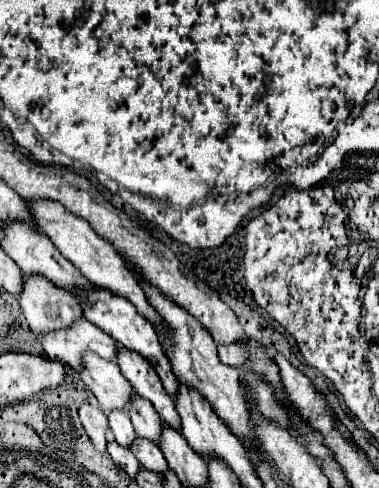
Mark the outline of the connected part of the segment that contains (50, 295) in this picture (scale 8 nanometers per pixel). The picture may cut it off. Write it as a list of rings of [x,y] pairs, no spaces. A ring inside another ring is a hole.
[[[24,275],[20,307],[30,329],[40,337],[62,327],[72,327],[84,317],[82,307],[72,299],[70,293],[58,289],[38,275]]]

